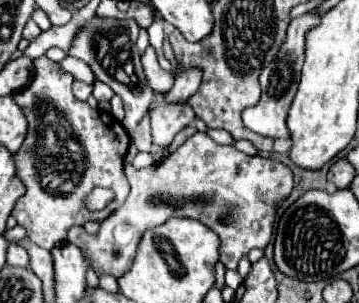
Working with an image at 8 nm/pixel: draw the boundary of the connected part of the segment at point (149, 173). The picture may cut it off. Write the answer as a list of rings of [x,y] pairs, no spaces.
[[[195,132],[159,164],[137,170],[131,162],[125,162],[125,176],[131,192],[123,206],[101,222],[101,230],[95,236],[87,234],[81,226],[73,226],[67,232],[67,240],[91,258],[97,274],[105,272],[115,278],[125,274],[133,264],[141,234],[171,216],[195,218],[209,226],[221,240],[219,260],[225,268],[237,268],[243,254],[269,244],[275,202],[289,196],[293,188],[293,172],[289,166],[265,156],[249,156],[235,146],[221,146],[205,132]]]

